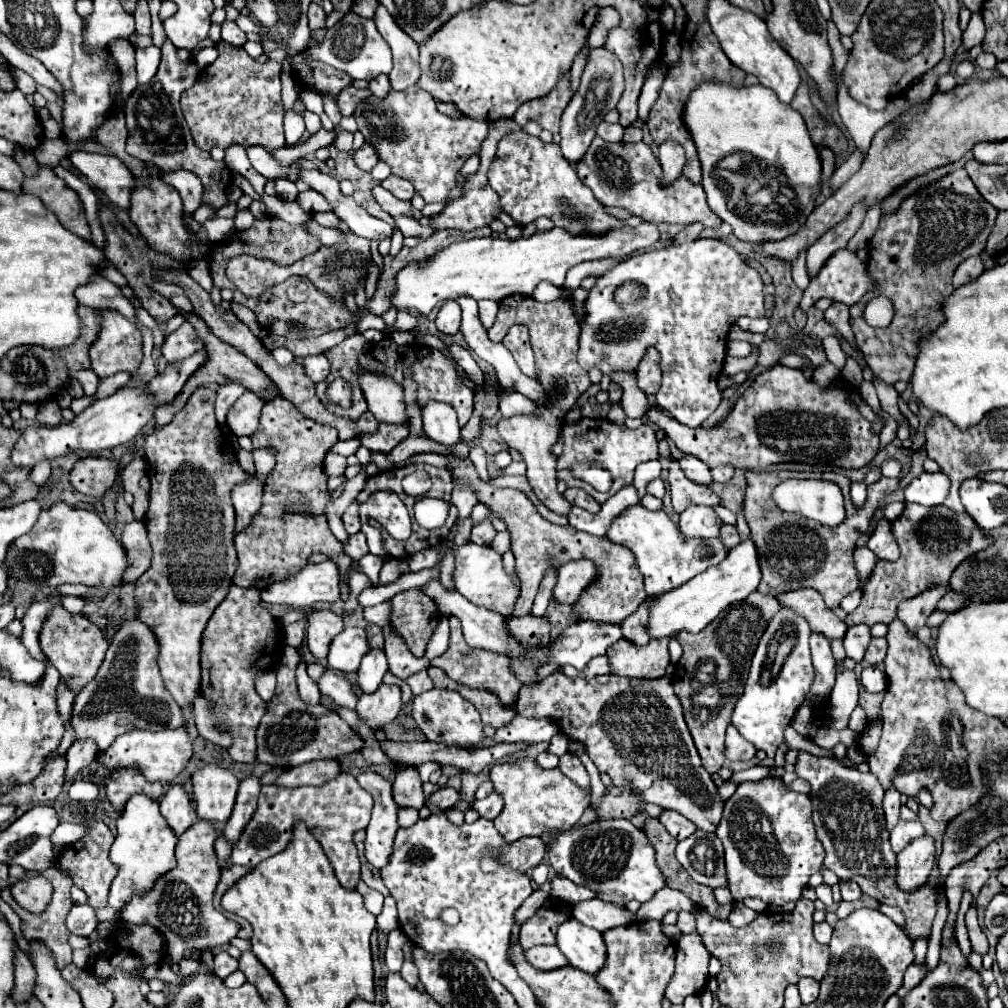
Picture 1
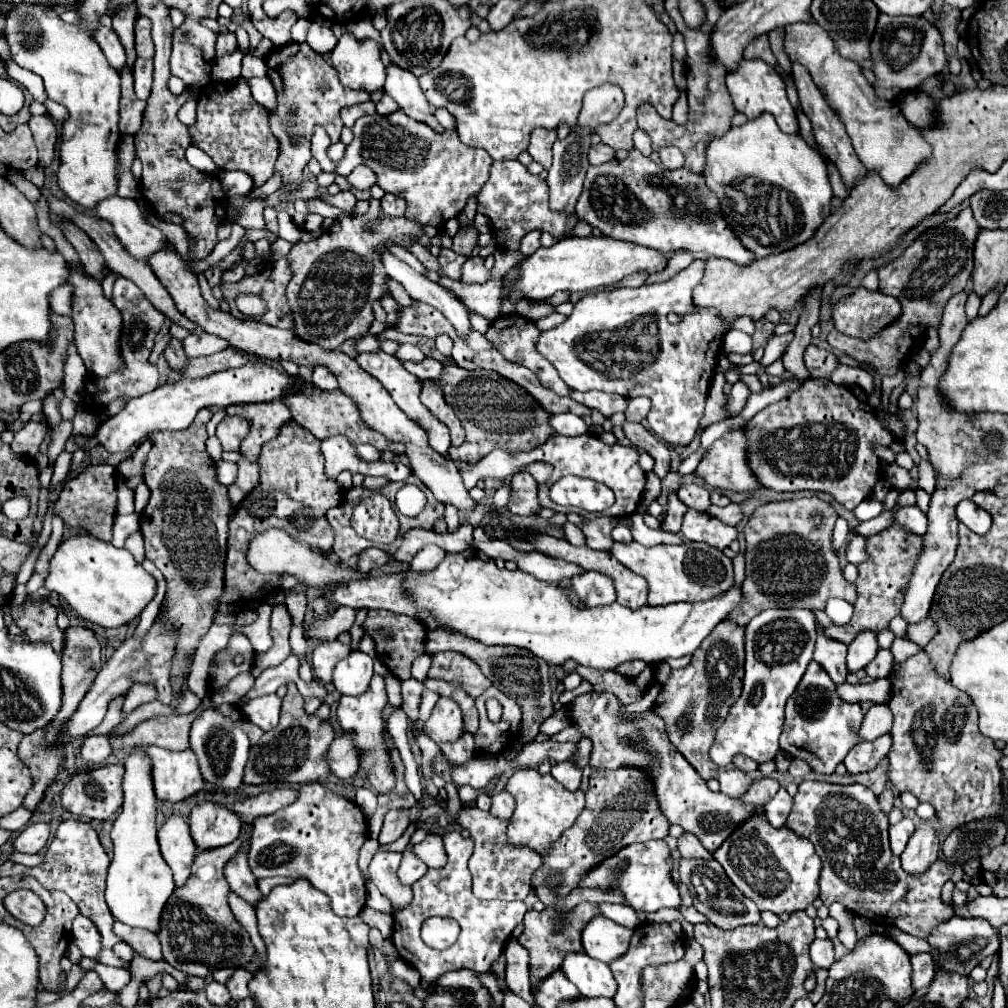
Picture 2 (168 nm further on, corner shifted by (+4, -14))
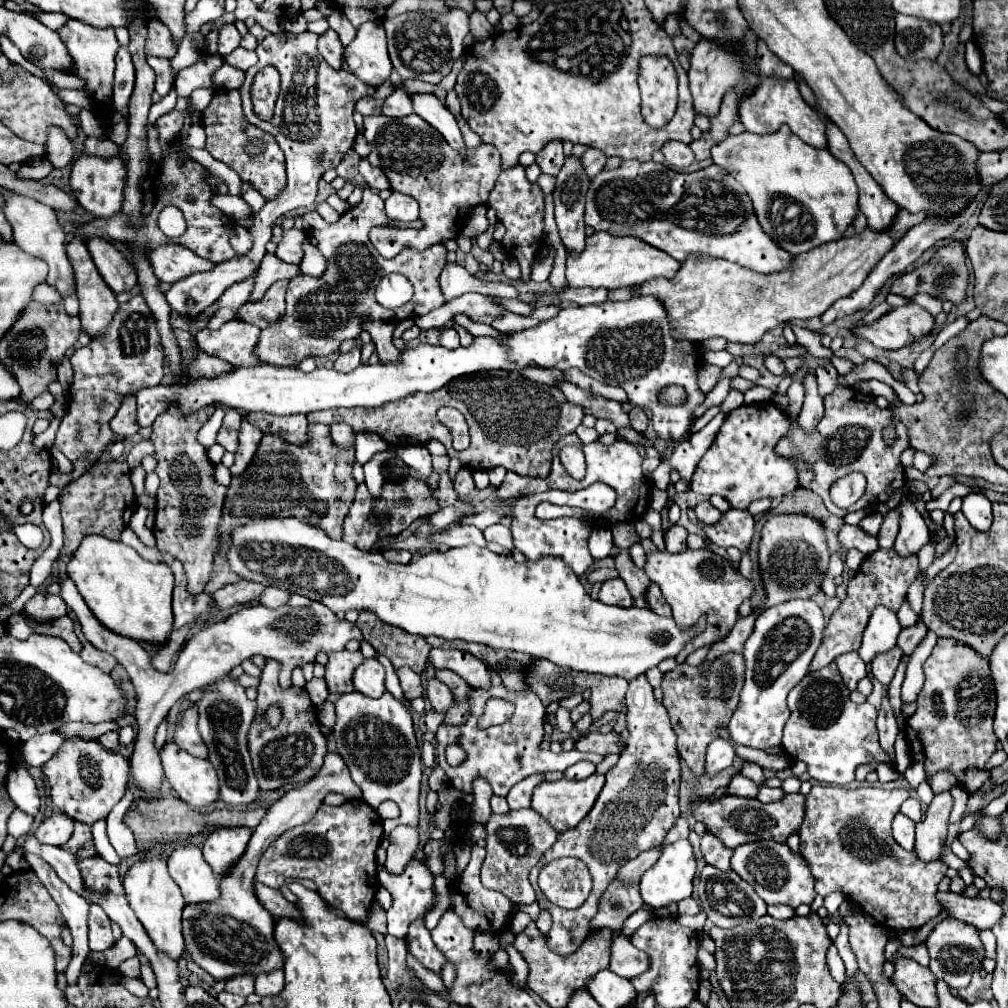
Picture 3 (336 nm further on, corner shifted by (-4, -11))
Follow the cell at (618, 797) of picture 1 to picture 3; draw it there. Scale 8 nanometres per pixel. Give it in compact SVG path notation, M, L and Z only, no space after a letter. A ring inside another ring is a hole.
M646 674L636 676L630 682L630 688L626 692L626 720L630 738L626 744L626 750L620 754L618 764L606 772L606 784L594 804L594 808L588 812L588 816L574 828L562 832L554 846L542 856L538 862L538 868L530 872L530 884L536 890L540 908L550 910L552 914L552 928L546 934L548 946L556 954L570 954L582 944L590 930L590 918L598 912L600 898L608 884L614 880L620 866L624 866L628 860L636 858L640 852L650 850L654 846L660 846L668 830L676 824L680 818L680 806L678 806L678 786L680 786L680 758L676 752L676 734L670 726L668 712L662 704L656 702L652 686L646 680ZM562 856L574 856L582 862L586 862L590 874L592 874L592 892L586 898L586 904L576 910L564 910L556 904L550 904L542 890L538 888L538 874L540 870Z

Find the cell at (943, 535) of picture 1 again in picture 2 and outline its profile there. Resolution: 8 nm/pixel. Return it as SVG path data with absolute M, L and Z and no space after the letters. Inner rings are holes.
M894 523L892 527L888 527L886 531L874 535L874 537L868 537L866 539L868 559L858 565L858 579L854 581L858 599L854 601L852 621L848 621L846 625L832 623L824 629L824 635L848 645L864 629L878 633L884 627L888 627L892 617L900 613L904 589L906 589L906 583L910 581L910 575L912 575L920 549L922 549L922 539L916 535L906 535L906 531L902 531L898 527L898 523Z

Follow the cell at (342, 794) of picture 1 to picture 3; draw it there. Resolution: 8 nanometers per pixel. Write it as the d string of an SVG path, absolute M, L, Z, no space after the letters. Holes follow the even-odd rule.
M348 800L342 806L322 802L310 822L286 830L270 844L260 858L256 880L280 888L288 878L310 878L330 906L342 910L350 920L360 920L368 916L378 892L374 852L382 836L382 818L364 800Z

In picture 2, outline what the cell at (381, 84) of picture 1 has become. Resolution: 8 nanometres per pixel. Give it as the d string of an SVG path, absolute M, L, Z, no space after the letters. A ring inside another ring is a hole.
M384 93L384 97L378 101L378 105L376 105L376 111L380 113L380 115L390 115L390 113L394 113L394 111L398 111L400 107L398 107L398 103L390 97L390 95L386 95Z

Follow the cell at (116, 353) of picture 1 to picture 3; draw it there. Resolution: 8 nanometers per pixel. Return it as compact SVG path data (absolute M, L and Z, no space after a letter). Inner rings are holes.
M74 238L66 246L66 252L68 252L70 264L74 268L74 278L76 278L76 294L78 294L78 300L80 300L80 314L78 316L80 316L80 322L82 322L84 332L94 340L94 338L102 336L102 332L108 328L108 324L114 318L114 312L118 310L120 304L116 300L116 294L110 290L110 286L98 274L94 262L90 258L90 252L86 248L86 242L82 238Z

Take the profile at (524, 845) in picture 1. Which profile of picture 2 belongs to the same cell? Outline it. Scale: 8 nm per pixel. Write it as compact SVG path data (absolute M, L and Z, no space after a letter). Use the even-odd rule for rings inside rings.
M462 807L460 825L470 831L470 837L476 843L474 855L470 857L470 873L472 873L472 889L478 899L504 899L504 901L516 901L526 899L530 893L530 879L534 871L540 867L540 853L526 845L512 845L508 843L506 827L510 825L508 819L498 819L486 811L480 811L478 807L466 809Z

